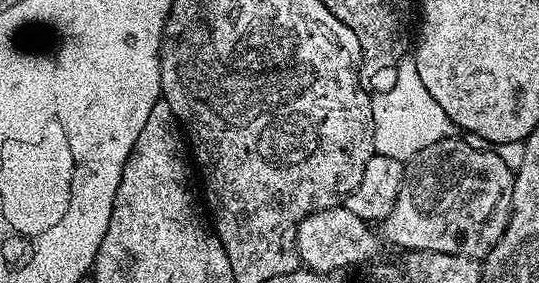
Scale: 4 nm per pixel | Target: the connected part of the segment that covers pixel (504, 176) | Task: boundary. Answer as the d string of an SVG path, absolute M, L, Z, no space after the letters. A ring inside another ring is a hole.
M459 139L433 142L433 146L425 146L425 150L406 161L401 194L397 194L391 213L381 221L382 235L385 240L387 235L389 243L396 244L402 250L457 254L477 261L482 261L491 253L493 246L497 246L509 226L515 172L501 162L498 151L486 147L474 148L469 141Z

